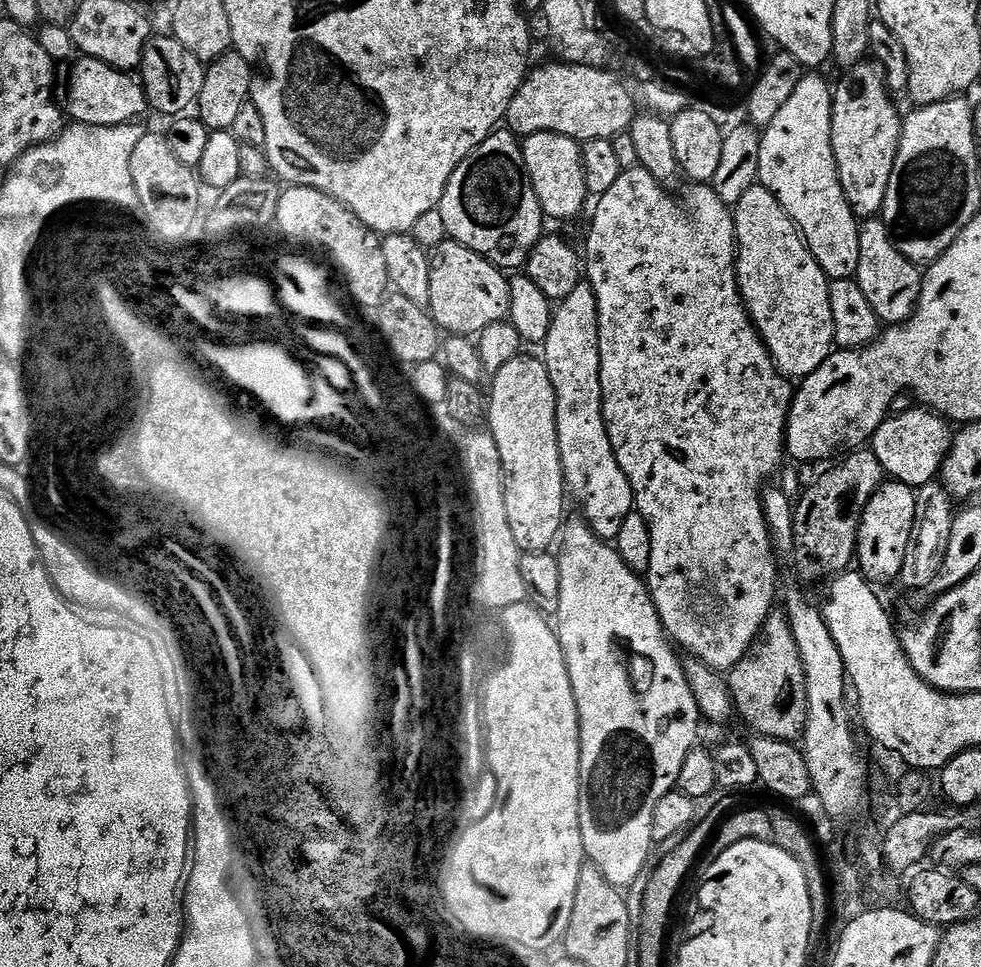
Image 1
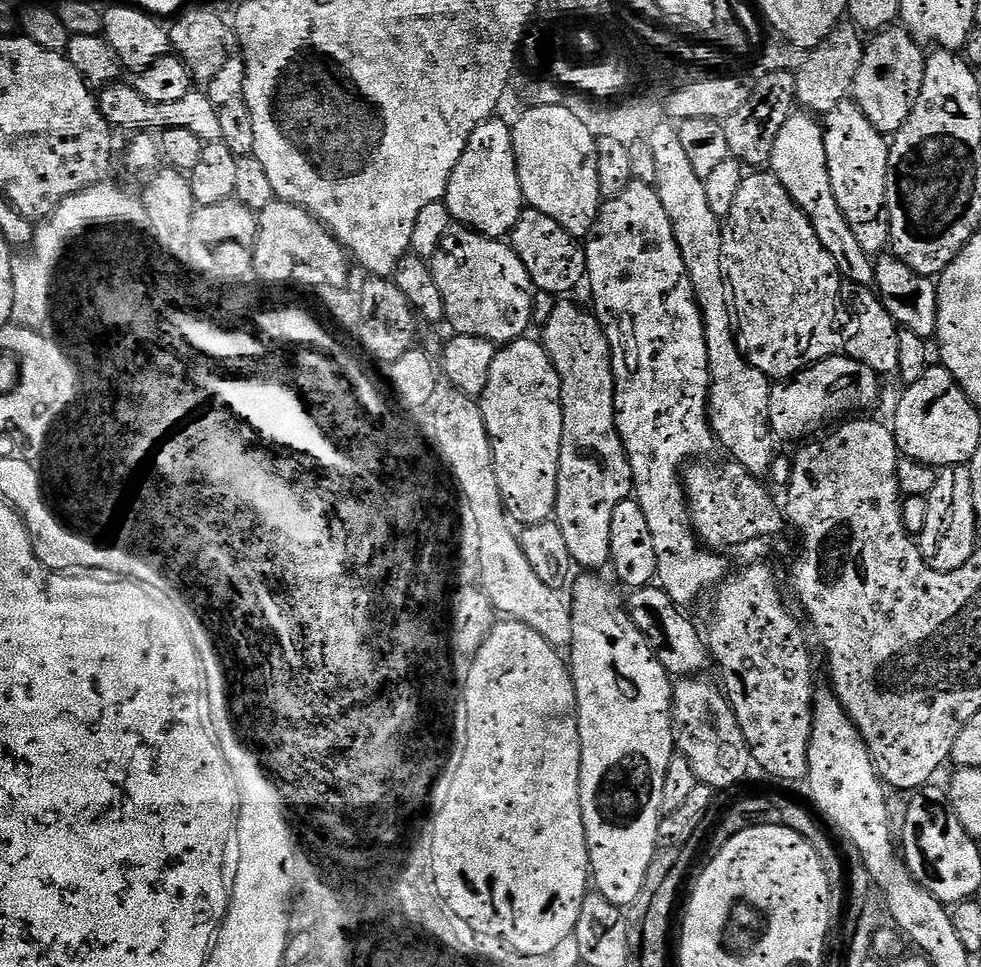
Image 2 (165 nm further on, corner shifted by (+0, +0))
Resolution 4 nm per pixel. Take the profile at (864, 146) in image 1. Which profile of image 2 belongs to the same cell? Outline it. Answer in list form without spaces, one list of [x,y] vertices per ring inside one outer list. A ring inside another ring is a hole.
[[[846,99],[822,120],[826,142],[826,166],[838,210],[846,218],[854,238],[870,254],[880,254],[889,247],[888,234],[888,149],[885,133],[879,132],[851,99]]]

